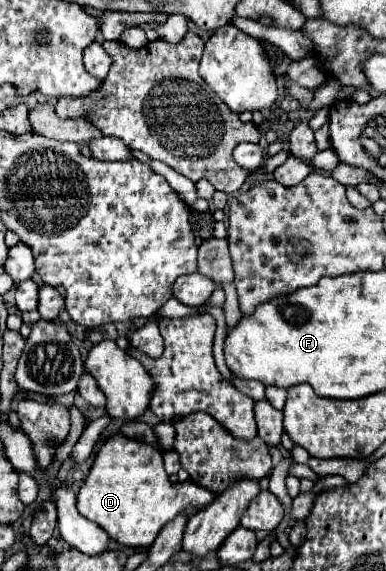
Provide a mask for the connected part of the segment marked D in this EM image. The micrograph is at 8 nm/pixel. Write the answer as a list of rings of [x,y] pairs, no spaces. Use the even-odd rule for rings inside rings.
[[[122,434],[110,436],[110,440],[98,450],[90,474],[76,496],[78,512],[84,518],[96,522],[112,540],[132,548],[148,548],[168,522],[180,514],[192,518],[196,512],[212,504],[214,498],[216,496],[210,490],[192,480],[170,482],[164,470],[162,452],[156,446]]]

